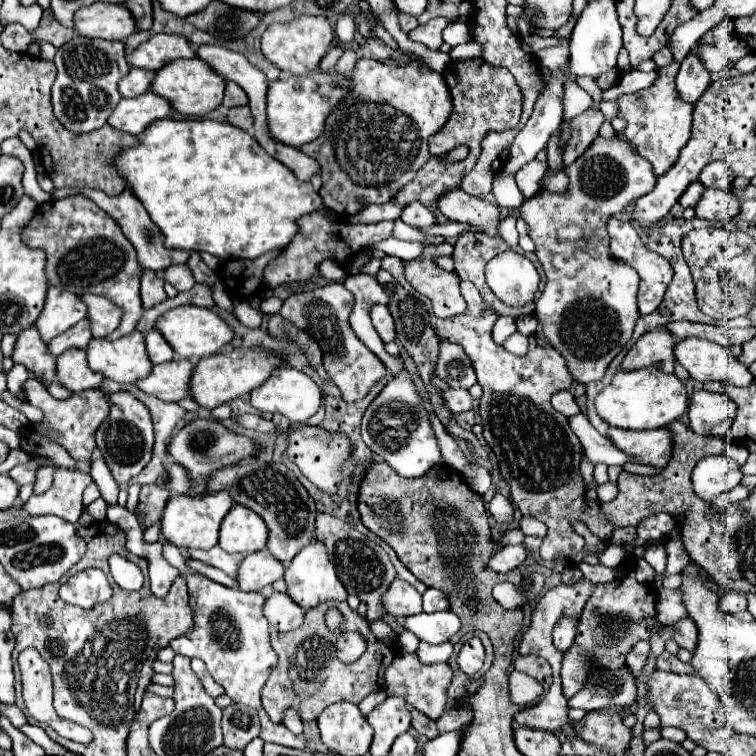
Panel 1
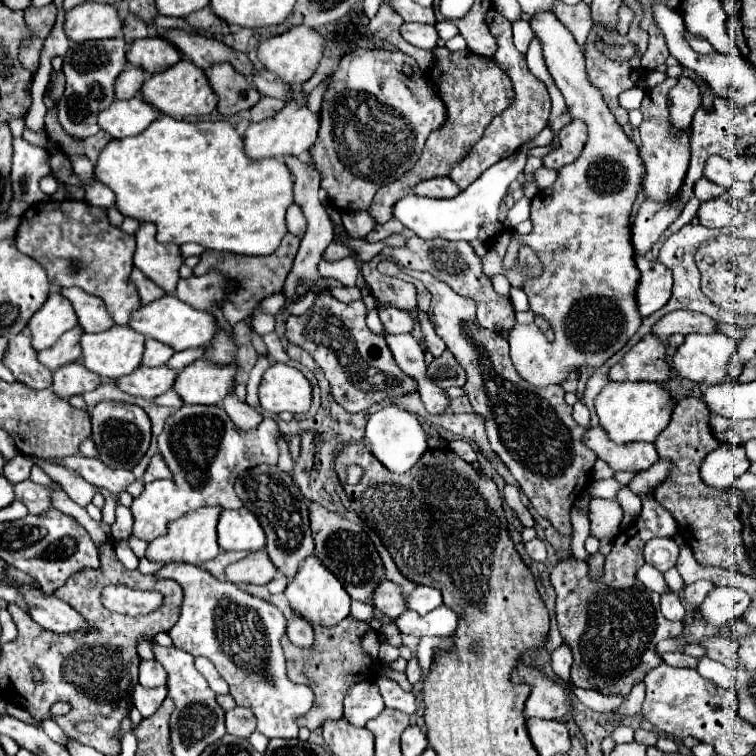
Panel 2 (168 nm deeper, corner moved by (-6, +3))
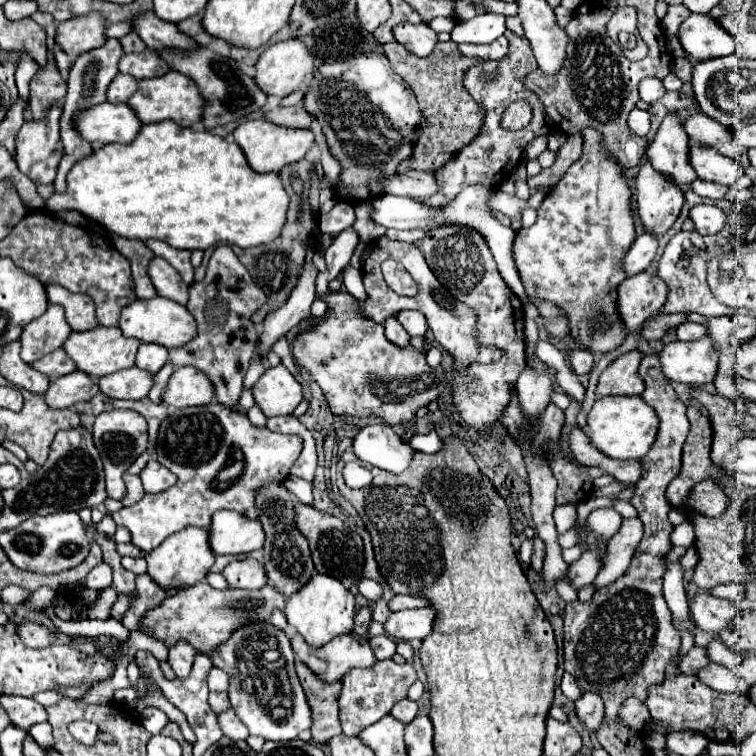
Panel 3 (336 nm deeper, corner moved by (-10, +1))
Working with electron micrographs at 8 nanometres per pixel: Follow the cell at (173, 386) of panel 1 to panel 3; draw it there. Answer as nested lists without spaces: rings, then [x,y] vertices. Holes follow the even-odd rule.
[[[133,366],[133,368],[119,370],[115,374],[99,378],[97,386],[99,386],[99,392],[103,392],[109,398],[141,400],[149,394],[153,386],[153,374]]]

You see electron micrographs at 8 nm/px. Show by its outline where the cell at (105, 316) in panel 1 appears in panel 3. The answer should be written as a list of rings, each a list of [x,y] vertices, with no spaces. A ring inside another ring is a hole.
[[[47,284],[45,292],[51,304],[63,306],[65,320],[71,330],[83,332],[99,326],[95,320],[95,304],[91,302],[91,298],[87,298],[87,294],[73,294],[59,284]]]

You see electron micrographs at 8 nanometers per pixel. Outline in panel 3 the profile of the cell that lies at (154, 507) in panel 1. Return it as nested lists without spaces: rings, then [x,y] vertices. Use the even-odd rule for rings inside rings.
[[[205,404],[205,406],[191,406],[191,408],[175,410],[171,416],[167,416],[167,418],[161,422],[161,428],[159,428],[159,438],[157,438],[157,462],[159,462],[161,466],[169,468],[169,470],[177,476],[175,486],[171,486],[169,490],[165,490],[165,492],[161,492],[161,494],[145,494],[145,496],[143,496],[139,502],[135,502],[133,506],[121,508],[121,510],[113,512],[111,516],[113,516],[113,520],[115,520],[115,524],[117,524],[117,526],[125,526],[125,528],[131,532],[131,538],[133,538],[131,542],[133,542],[133,546],[141,548],[143,552],[149,552],[149,550],[157,548],[157,546],[159,546],[159,544],[161,544],[167,536],[171,536],[171,534],[175,534],[175,532],[179,532],[179,530],[183,530],[183,528],[187,528],[187,526],[207,528],[207,526],[211,524],[211,514],[213,514],[215,510],[221,510],[221,508],[235,510],[235,512],[245,514],[245,516],[249,516],[249,518],[257,518],[257,516],[259,516],[259,510],[257,510],[257,506],[255,506],[255,494],[257,494],[257,492],[259,492],[265,484],[271,484],[271,482],[283,482],[283,480],[289,476],[289,470],[291,470],[293,462],[299,458],[301,450],[303,450],[303,440],[301,440],[299,436],[295,436],[295,434],[277,434],[277,432],[271,432],[269,428],[255,428],[255,426],[249,422],[249,418],[247,418],[247,416],[243,416],[243,414],[235,412],[235,410],[227,408],[227,406],[219,406],[219,404]]]

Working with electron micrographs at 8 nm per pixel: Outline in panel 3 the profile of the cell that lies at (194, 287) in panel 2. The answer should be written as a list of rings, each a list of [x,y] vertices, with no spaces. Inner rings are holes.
[[[217,246],[209,260],[205,278],[201,282],[193,282],[189,288],[187,310],[197,322],[197,334],[191,342],[169,350],[169,362],[173,368],[195,366],[207,374],[207,378],[211,378],[211,384],[215,386],[215,402],[221,402],[229,408],[237,406],[243,390],[243,376],[255,354],[257,342],[257,330],[251,322],[251,316],[265,302],[267,296],[253,282],[235,252],[229,246]]]

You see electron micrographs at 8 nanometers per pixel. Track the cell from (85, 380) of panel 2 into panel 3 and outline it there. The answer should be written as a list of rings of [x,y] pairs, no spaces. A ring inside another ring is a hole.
[[[75,370],[63,378],[55,378],[47,392],[45,402],[49,408],[71,408],[77,402],[91,400],[99,392],[95,380],[91,376]]]

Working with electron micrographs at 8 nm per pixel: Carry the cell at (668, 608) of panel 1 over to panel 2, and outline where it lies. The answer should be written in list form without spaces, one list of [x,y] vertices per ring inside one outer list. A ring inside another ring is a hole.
[[[695,582],[695,584],[683,588],[683,598],[687,604],[691,604],[695,610],[699,610],[699,604],[703,604],[703,600],[707,598],[707,592],[711,592],[711,588],[715,588],[711,582]]]

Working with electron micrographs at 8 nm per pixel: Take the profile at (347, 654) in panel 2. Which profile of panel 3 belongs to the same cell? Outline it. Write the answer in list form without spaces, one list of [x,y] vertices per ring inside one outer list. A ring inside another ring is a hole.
[[[295,662],[297,676],[301,680],[301,686],[305,690],[307,702],[311,706],[311,718],[313,718],[313,740],[317,744],[327,744],[333,736],[341,734],[341,724],[337,716],[337,698],[341,692],[341,682],[325,684],[321,682],[303,662]]]

